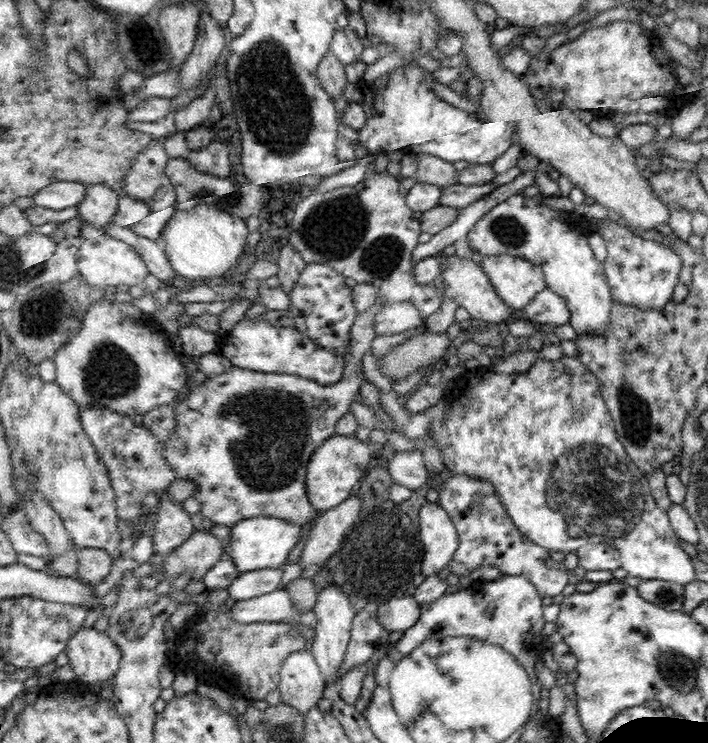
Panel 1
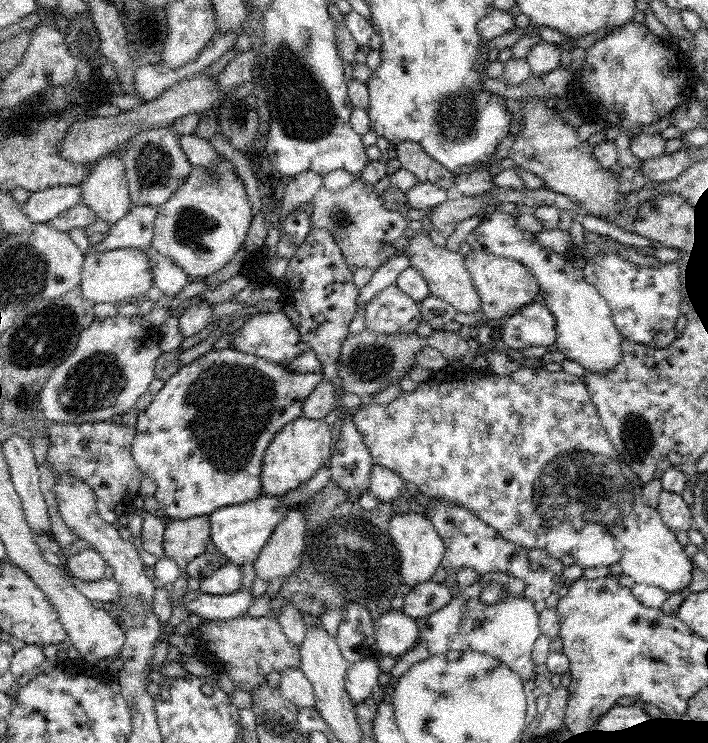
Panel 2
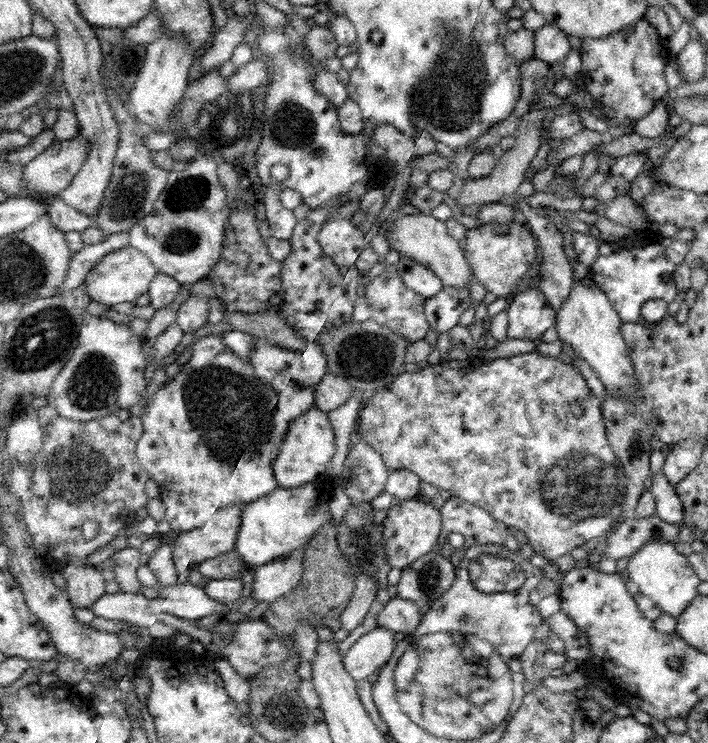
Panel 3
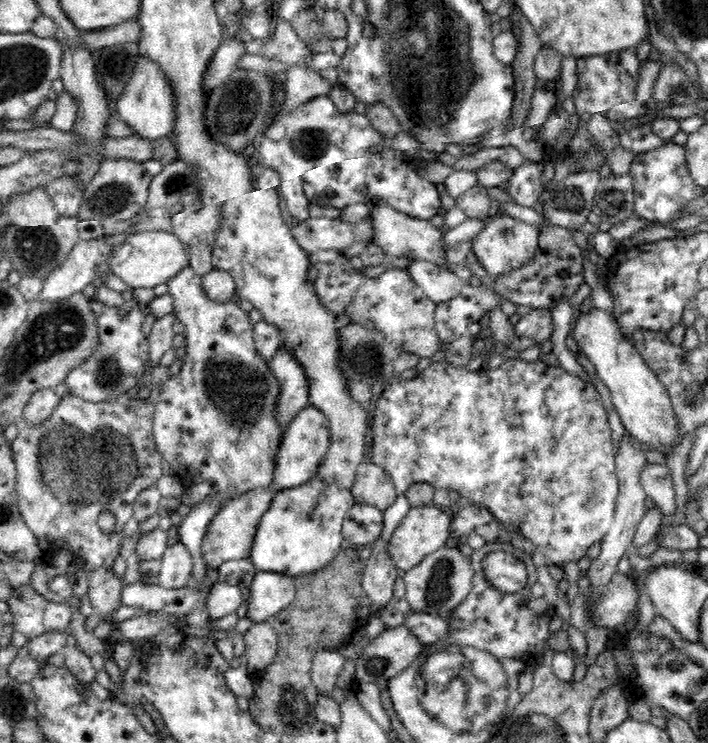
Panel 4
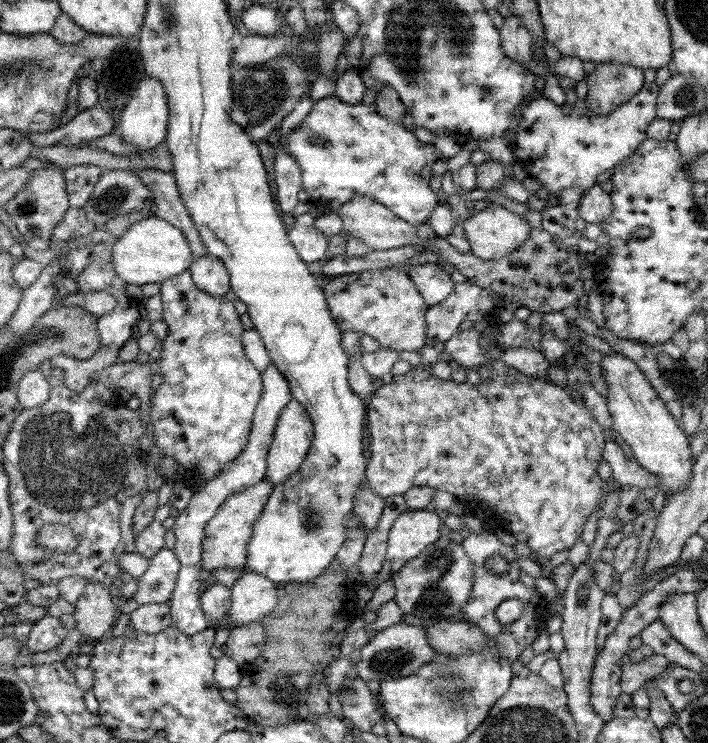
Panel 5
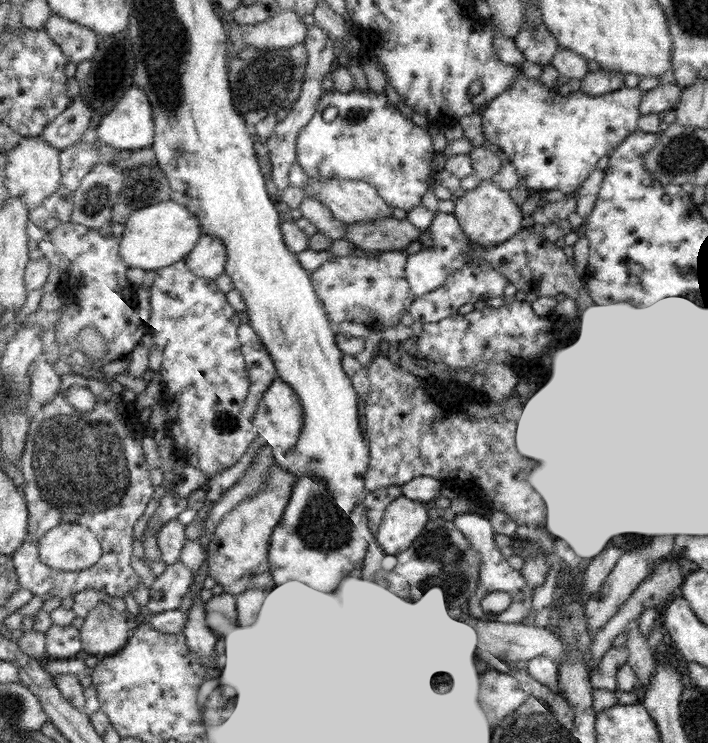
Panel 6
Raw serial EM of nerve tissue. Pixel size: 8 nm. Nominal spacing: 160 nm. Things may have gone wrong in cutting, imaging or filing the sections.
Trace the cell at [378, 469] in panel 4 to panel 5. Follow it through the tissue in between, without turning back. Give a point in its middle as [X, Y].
[369, 504]

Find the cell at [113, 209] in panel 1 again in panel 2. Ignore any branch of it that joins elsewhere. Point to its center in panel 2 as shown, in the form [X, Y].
[108, 193]

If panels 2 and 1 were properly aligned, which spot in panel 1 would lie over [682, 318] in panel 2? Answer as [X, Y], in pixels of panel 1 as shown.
[685, 289]

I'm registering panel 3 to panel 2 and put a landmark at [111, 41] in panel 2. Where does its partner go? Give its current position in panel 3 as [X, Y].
[101, 61]

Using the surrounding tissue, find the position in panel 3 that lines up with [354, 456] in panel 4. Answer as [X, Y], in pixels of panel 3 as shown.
[348, 450]

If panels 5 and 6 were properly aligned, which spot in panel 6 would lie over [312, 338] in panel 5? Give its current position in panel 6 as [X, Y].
[302, 329]

